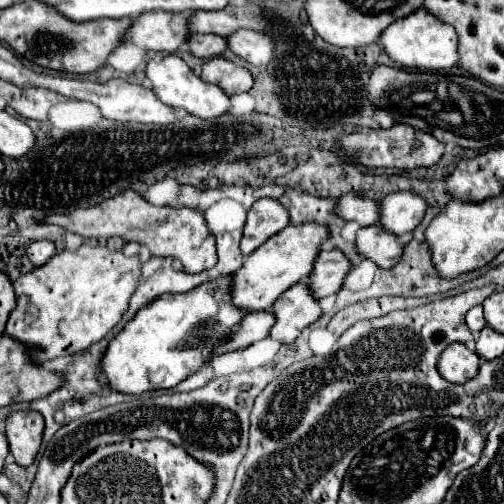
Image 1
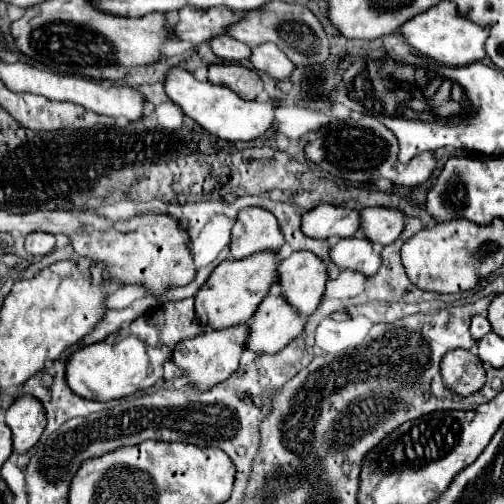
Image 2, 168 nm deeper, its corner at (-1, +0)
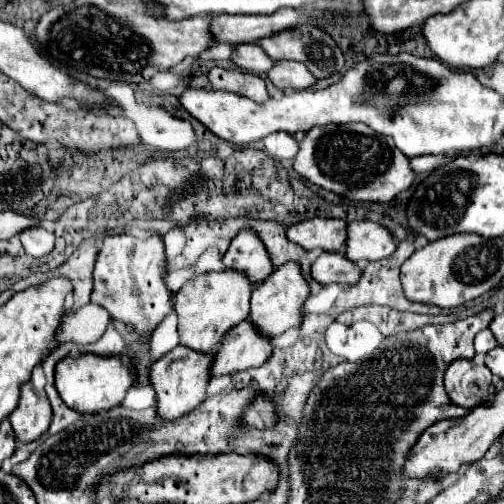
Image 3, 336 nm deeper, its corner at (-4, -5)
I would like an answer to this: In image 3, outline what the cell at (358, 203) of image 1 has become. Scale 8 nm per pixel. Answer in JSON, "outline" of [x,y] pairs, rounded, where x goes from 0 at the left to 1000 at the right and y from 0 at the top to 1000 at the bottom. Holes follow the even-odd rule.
{"outline":[[[607,435],[571,450],[571,478],[595,486],[603,498],[639,494],[659,502],[683,502],[687,438],[683,435]]]}

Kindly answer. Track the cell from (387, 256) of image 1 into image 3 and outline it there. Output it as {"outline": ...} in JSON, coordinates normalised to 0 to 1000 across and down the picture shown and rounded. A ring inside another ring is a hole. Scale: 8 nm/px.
{"outline":[[[639,502],[615,530],[615,546],[635,565],[687,562],[702,565],[714,554],[714,530],[690,518],[679,502]]]}

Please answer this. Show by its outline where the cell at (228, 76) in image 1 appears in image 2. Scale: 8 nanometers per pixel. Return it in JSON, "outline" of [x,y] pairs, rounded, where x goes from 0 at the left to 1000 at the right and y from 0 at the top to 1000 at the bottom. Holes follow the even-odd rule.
{"outline":[[[474,127],[415,131],[415,163],[419,159],[431,159],[431,163],[454,159],[446,171],[458,175],[462,183],[470,183],[486,198],[502,198],[522,179],[522,163],[518,163],[514,147],[506,139],[474,131]]]}

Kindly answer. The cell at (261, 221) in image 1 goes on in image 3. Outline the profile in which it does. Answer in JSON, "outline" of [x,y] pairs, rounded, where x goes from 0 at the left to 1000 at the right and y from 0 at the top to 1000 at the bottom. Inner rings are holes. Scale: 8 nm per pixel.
{"outline":[[[480,454],[460,474],[452,498],[440,510],[440,526],[444,534],[464,534],[484,542],[500,565],[524,558],[532,542],[544,538],[520,478],[512,474],[508,462],[500,462],[500,454]]]}

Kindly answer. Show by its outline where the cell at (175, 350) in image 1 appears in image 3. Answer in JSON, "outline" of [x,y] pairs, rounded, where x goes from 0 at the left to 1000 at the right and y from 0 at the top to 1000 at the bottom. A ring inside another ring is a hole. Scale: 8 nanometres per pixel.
{"outline":[[[171,700],[171,704],[119,712],[111,720],[107,748],[111,748],[111,772],[123,788],[123,796],[139,812],[151,812],[155,819],[171,823],[171,819],[194,819],[194,815],[238,804],[250,776],[266,764],[270,736],[258,724],[242,724],[234,704],[198,708],[198,704]]]}

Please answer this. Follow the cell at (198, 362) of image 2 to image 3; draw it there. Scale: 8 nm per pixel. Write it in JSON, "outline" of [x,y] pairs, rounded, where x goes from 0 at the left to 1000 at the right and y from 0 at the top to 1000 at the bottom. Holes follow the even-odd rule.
{"outline":[[[361,685],[345,688],[321,712],[298,724],[298,764],[310,780],[310,808],[317,831],[341,835],[349,827],[361,827],[365,819],[377,819],[385,808],[393,808],[405,796],[405,776],[417,756],[417,724],[421,724],[421,704],[389,700]]]}

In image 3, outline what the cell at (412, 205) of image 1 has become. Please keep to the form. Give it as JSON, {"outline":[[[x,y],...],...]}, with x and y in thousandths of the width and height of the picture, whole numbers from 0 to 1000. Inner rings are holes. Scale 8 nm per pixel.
{"outline":[[[698,438],[690,442],[687,510],[702,522],[734,522],[774,510],[786,498],[782,470],[774,458],[742,438]]]}

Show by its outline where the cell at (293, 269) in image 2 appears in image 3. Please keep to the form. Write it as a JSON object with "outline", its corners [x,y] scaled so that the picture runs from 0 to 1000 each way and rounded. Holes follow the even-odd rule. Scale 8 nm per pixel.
{"outline":[[[567,522],[536,542],[500,581],[500,601],[496,601],[496,637],[512,653],[516,665],[524,669],[548,669],[563,661],[575,649],[591,649],[599,637],[599,605],[607,589],[615,585],[611,562],[603,558],[595,530],[587,522]]]}

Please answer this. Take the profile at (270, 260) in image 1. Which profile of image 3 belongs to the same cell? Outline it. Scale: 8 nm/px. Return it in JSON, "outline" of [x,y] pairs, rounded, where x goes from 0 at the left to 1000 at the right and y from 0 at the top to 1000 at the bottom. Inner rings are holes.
{"outline":[[[433,538],[401,542],[361,565],[345,589],[345,617],[353,625],[357,685],[385,692],[393,700],[425,696],[444,661],[492,629],[496,613],[496,558],[472,538]]]}

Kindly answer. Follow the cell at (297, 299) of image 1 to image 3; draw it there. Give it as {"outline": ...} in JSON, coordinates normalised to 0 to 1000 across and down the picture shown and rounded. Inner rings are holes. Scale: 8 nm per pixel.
{"outline":[[[488,633],[480,637],[476,645],[460,649],[448,665],[444,665],[444,677],[437,681],[437,688],[429,692],[425,700],[425,716],[421,716],[421,732],[417,732],[417,748],[429,748],[429,744],[460,744],[460,740],[472,740],[472,736],[484,736],[484,732],[496,732],[496,728],[512,728],[520,724],[532,708],[540,704],[540,677],[532,669],[520,669],[504,645]]]}

